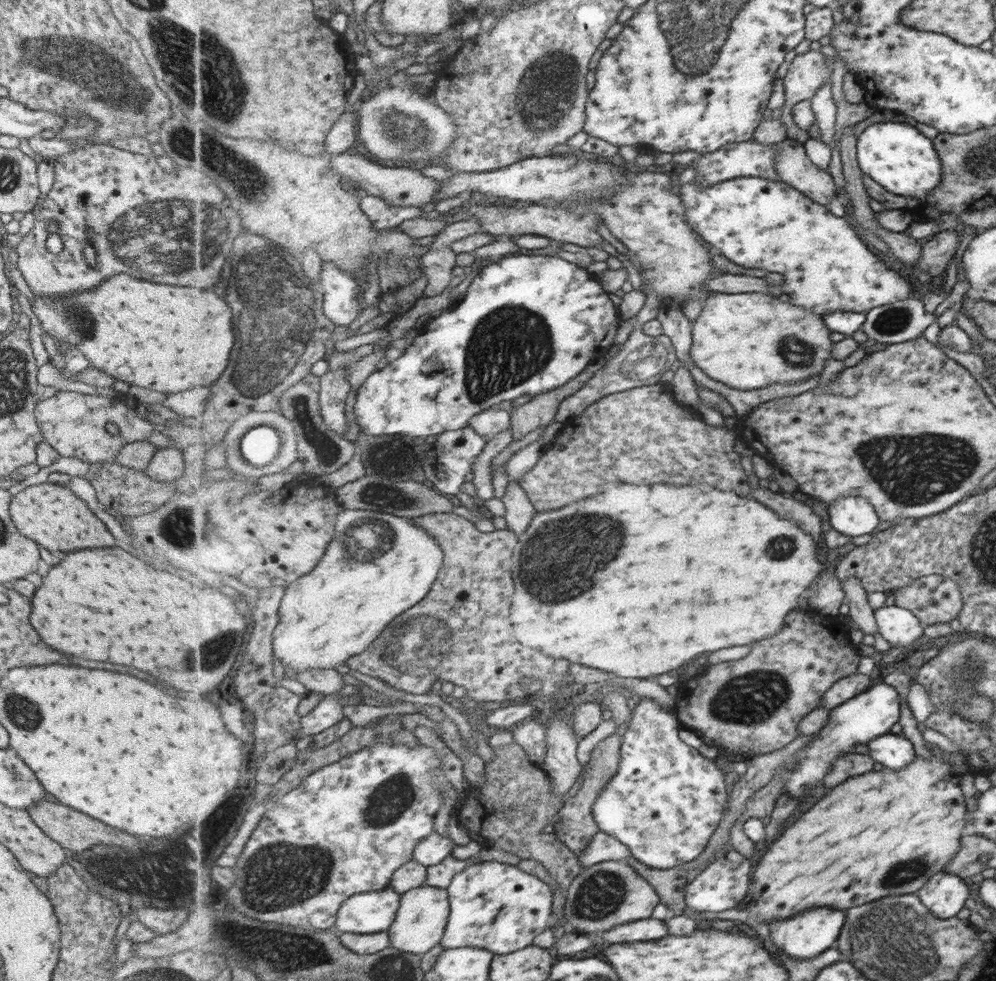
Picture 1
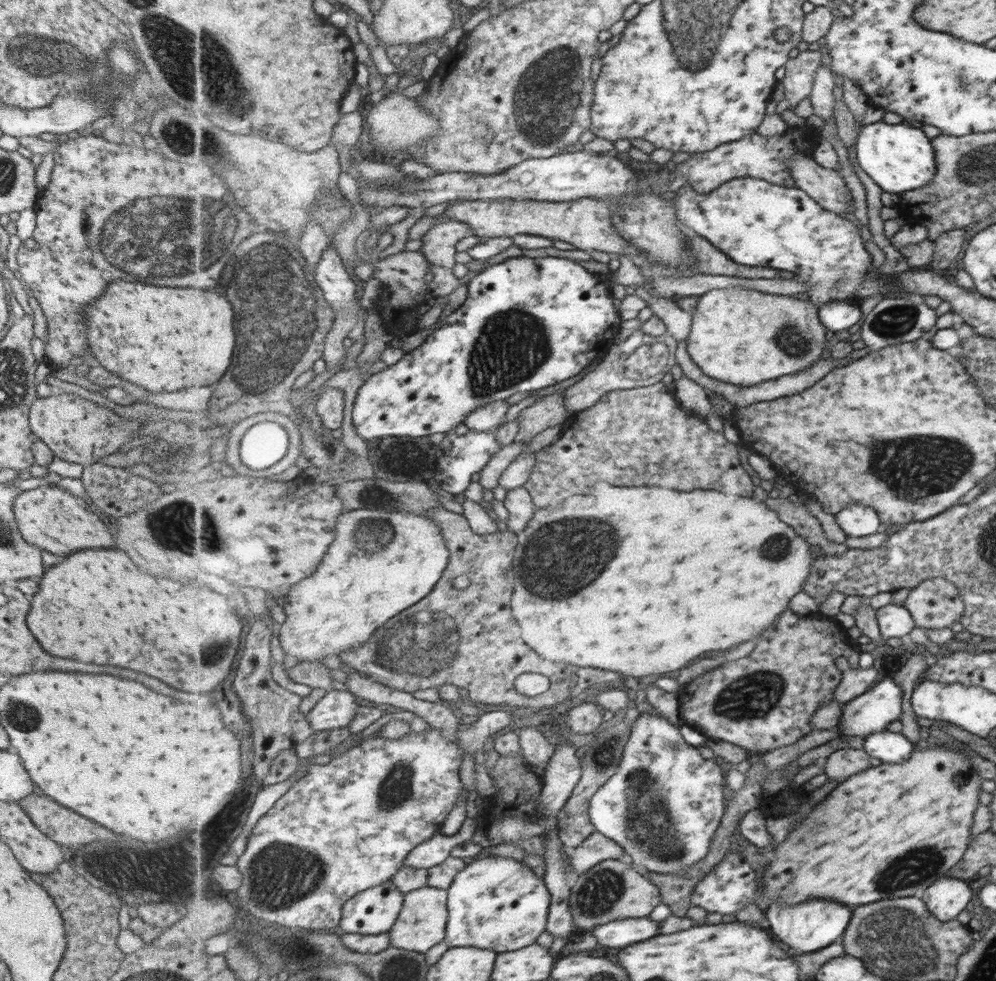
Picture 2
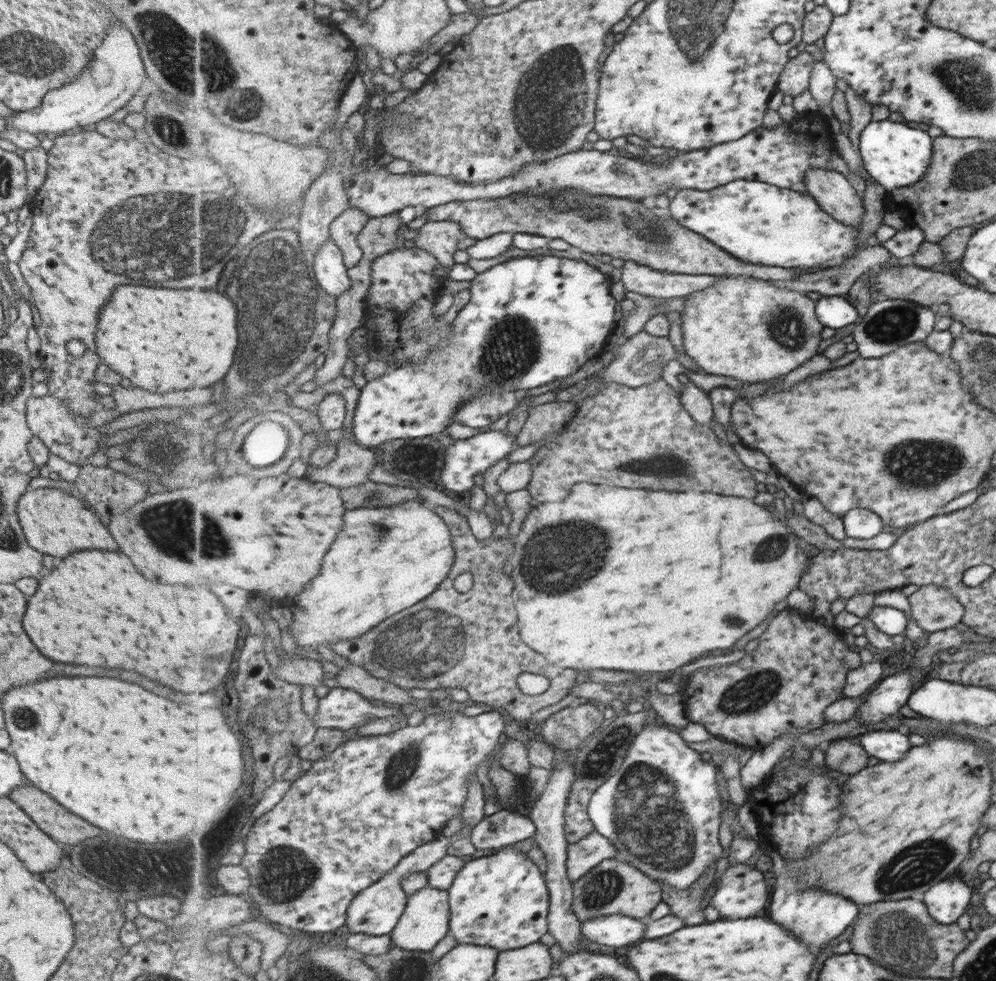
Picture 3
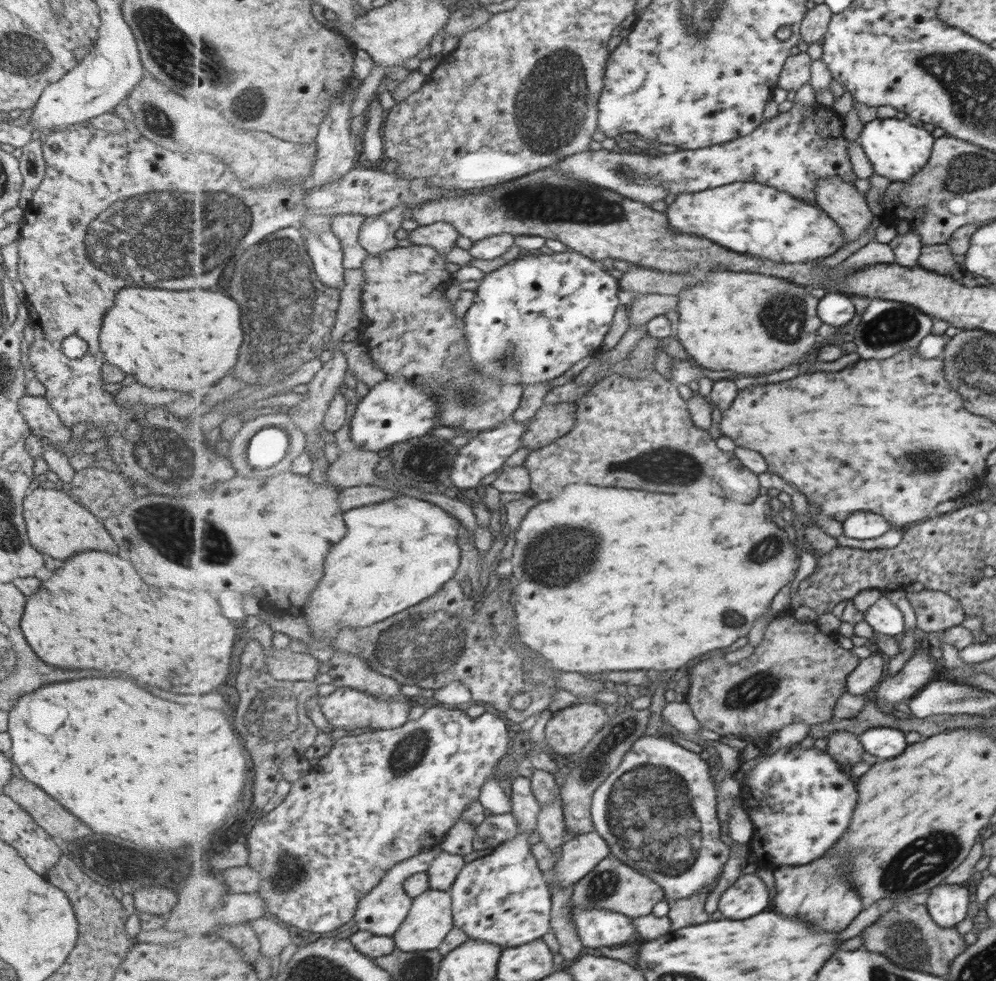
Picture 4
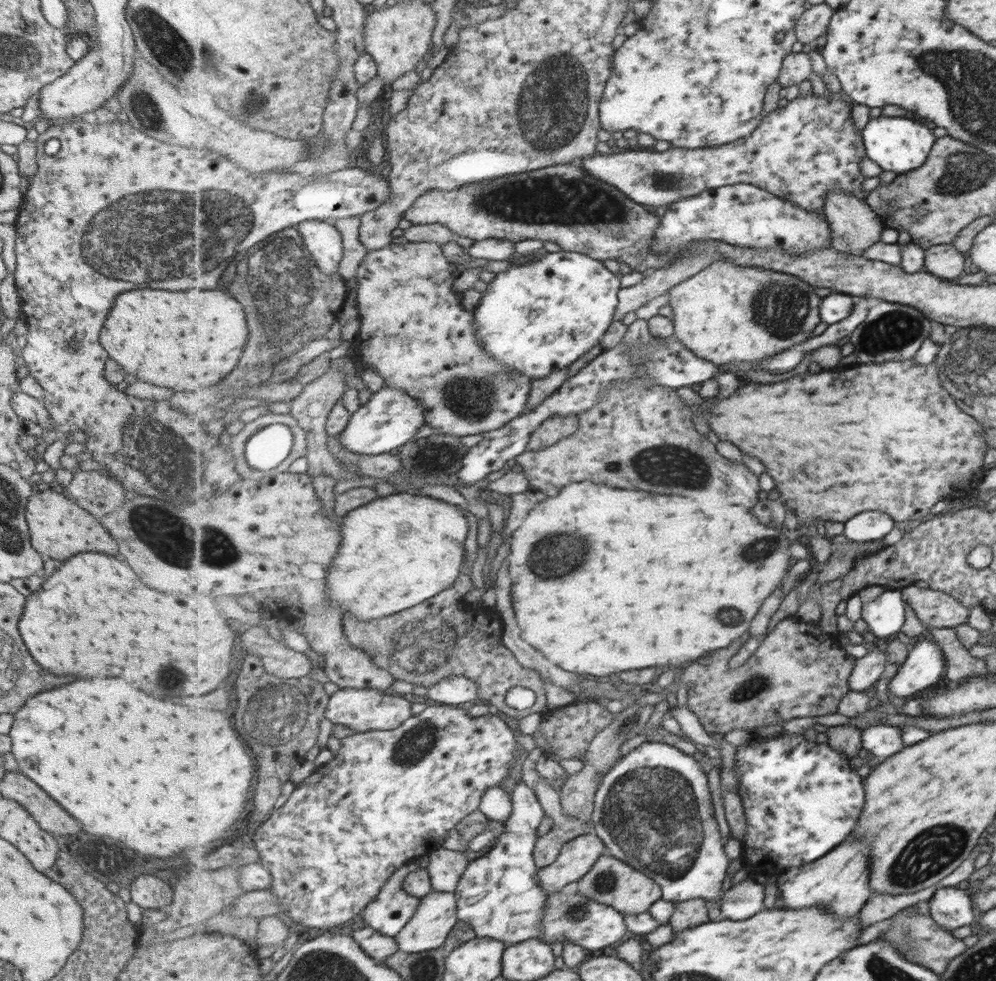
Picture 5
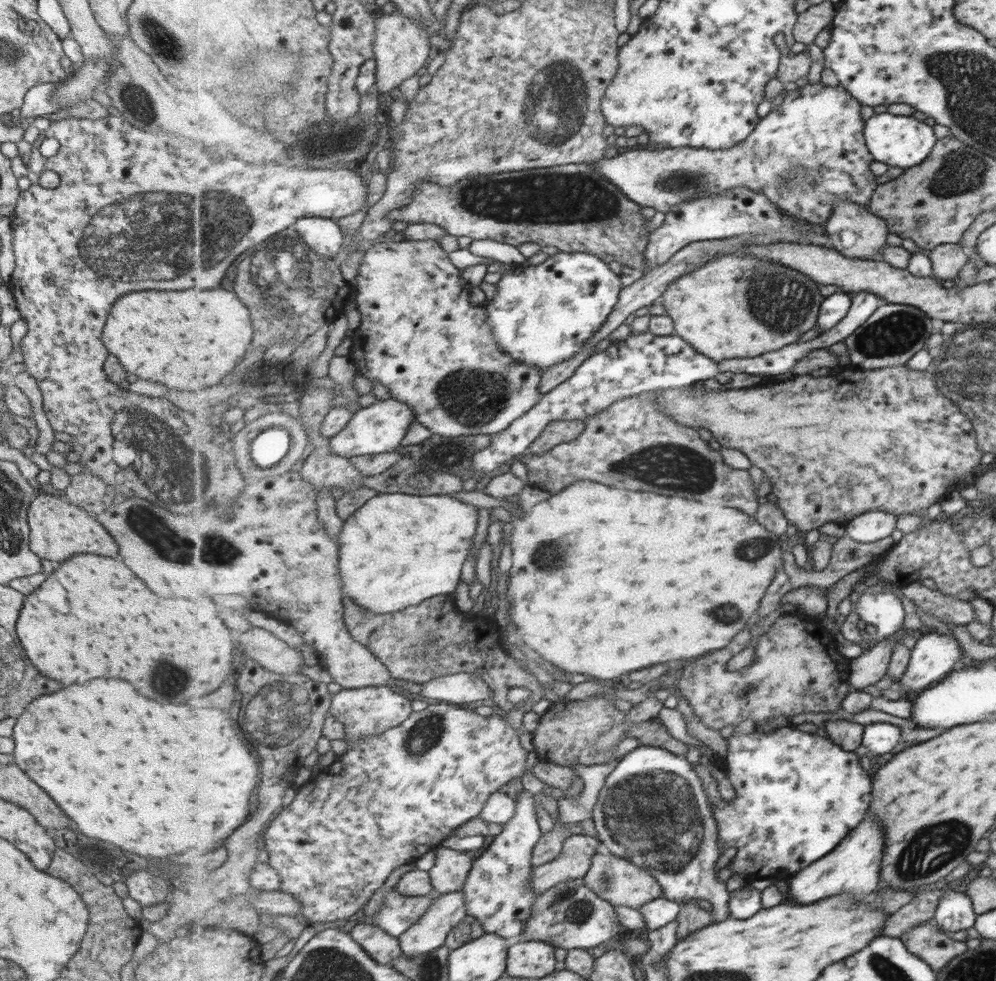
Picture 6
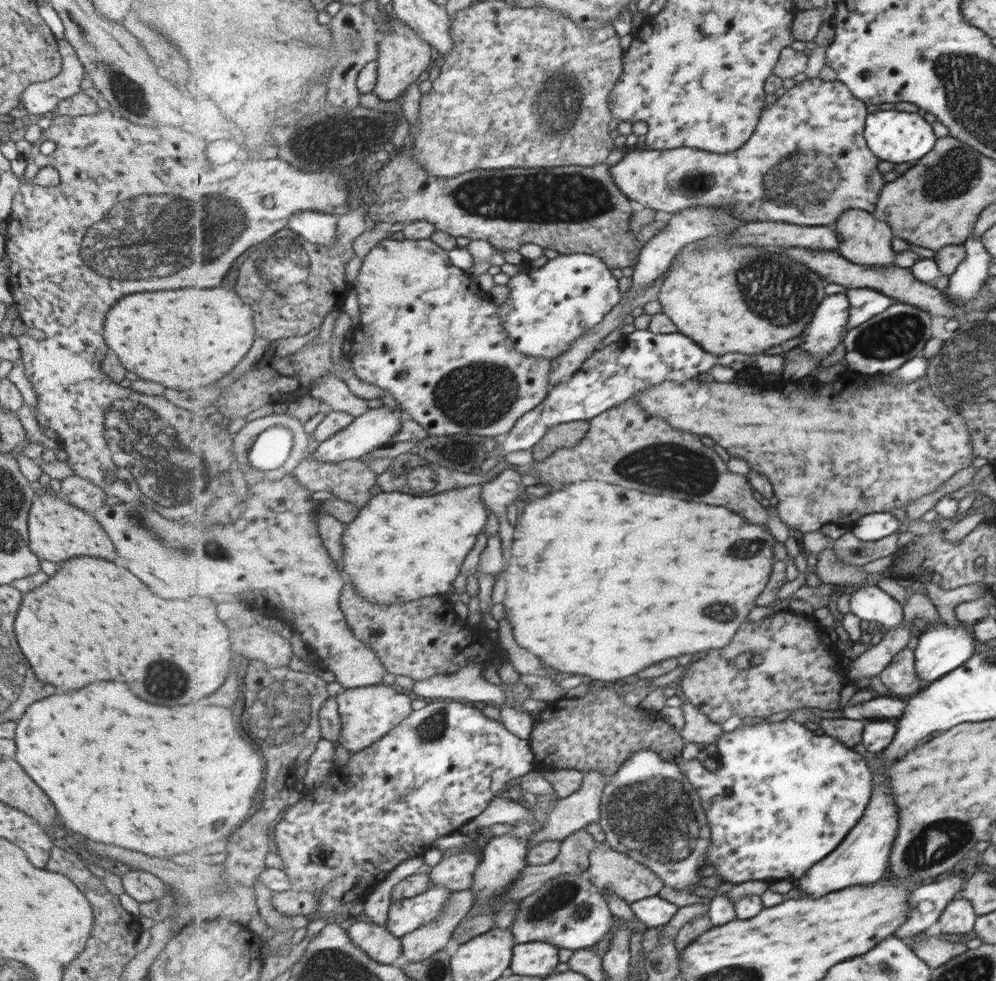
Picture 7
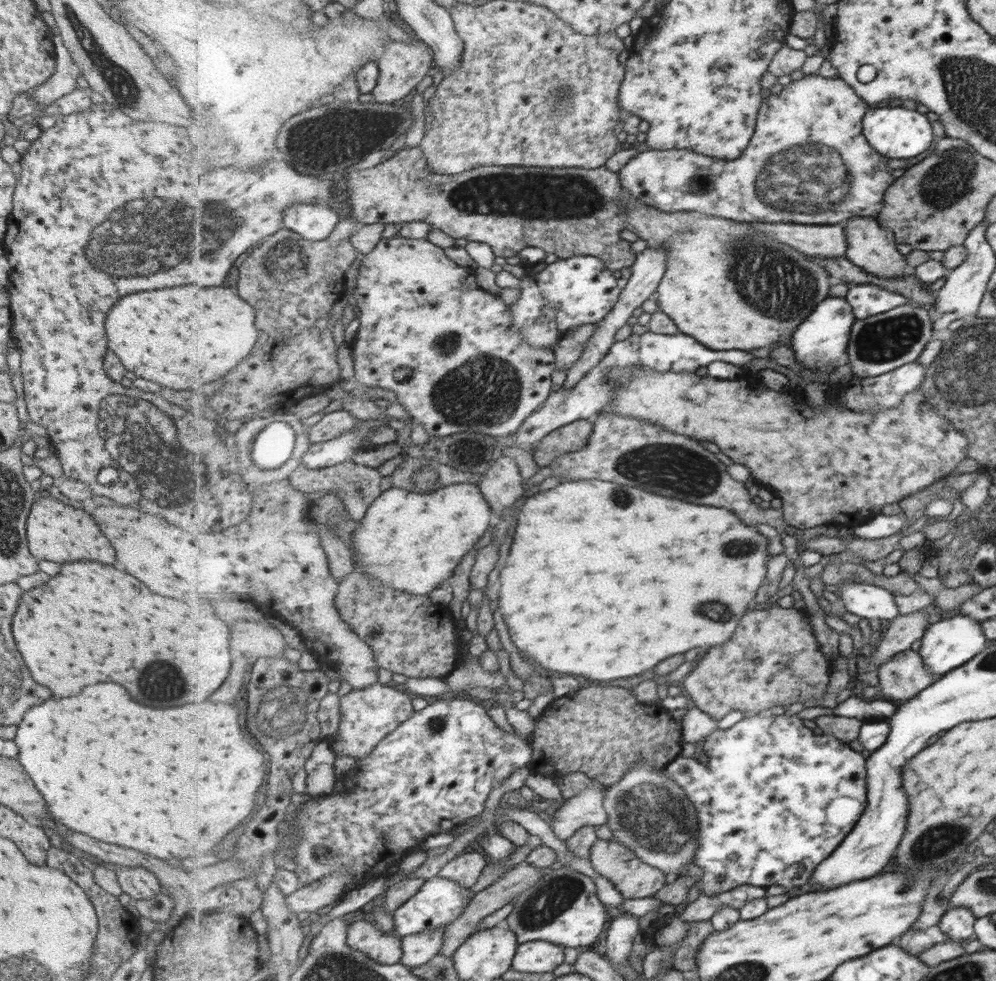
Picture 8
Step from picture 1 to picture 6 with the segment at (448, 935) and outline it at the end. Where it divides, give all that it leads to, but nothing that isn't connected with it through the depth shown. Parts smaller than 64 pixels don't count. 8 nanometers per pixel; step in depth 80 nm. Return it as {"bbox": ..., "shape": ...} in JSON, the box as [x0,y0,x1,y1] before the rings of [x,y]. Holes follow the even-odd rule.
{"bbox":[463,791,544,941],"shape":[[[529,791],[518,795],[520,811],[505,824],[504,830],[494,837],[493,843],[475,861],[475,866],[463,887],[467,914],[474,916],[487,934],[518,941],[523,938],[525,924],[533,912],[538,894],[532,887],[532,854],[544,834],[539,828],[537,804]]]}

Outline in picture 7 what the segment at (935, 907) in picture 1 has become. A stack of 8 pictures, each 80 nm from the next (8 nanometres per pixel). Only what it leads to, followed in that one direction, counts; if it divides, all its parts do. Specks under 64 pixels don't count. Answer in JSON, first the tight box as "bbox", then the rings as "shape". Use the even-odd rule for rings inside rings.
{"bbox":[939,896,975,934],"shape":[[[954,896],[939,913],[939,932],[945,934],[965,934],[971,930],[975,914],[968,900]]]}

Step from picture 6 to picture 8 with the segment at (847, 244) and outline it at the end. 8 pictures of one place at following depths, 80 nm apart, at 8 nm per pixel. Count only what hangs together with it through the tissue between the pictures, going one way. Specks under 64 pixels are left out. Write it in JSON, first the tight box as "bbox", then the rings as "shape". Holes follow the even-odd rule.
{"bbox":[843,216,913,278],"shape":[[[856,216],[843,223],[847,233],[847,241],[849,241],[846,256],[859,268],[862,268],[866,273],[881,278],[902,277],[903,275],[913,274],[912,268],[907,267],[904,256],[895,251],[896,244],[892,232],[879,226],[875,218]]]}

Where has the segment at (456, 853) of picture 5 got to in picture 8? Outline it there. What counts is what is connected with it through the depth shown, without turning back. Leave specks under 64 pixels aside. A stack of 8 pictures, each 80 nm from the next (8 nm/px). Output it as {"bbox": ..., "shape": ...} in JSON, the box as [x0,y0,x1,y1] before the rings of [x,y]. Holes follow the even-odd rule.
{"bbox":[438,851,487,888],"shape":[[[471,851],[464,854],[458,854],[451,859],[439,872],[438,876],[448,877],[449,880],[455,880],[463,884],[465,888],[471,888],[479,882],[481,874],[487,864],[485,855],[478,851]]]}

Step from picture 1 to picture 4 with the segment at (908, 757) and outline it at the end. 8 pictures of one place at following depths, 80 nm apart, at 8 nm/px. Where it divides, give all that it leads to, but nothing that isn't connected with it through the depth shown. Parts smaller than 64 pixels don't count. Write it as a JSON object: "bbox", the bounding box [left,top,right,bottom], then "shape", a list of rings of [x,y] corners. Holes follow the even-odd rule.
{"bbox":[858,728,909,760],"shape":[[[871,728],[858,736],[858,741],[862,749],[877,760],[892,759],[909,745],[903,733],[891,728]]]}

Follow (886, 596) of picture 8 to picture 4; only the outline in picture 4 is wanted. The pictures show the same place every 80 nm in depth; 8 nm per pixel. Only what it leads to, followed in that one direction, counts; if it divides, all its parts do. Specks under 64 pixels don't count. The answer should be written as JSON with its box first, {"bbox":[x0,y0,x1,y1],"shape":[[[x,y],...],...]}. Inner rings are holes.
{"bbox":[863,596,903,637],"shape":[[[883,596],[864,612],[863,621],[880,635],[892,637],[903,630],[901,612]]]}

